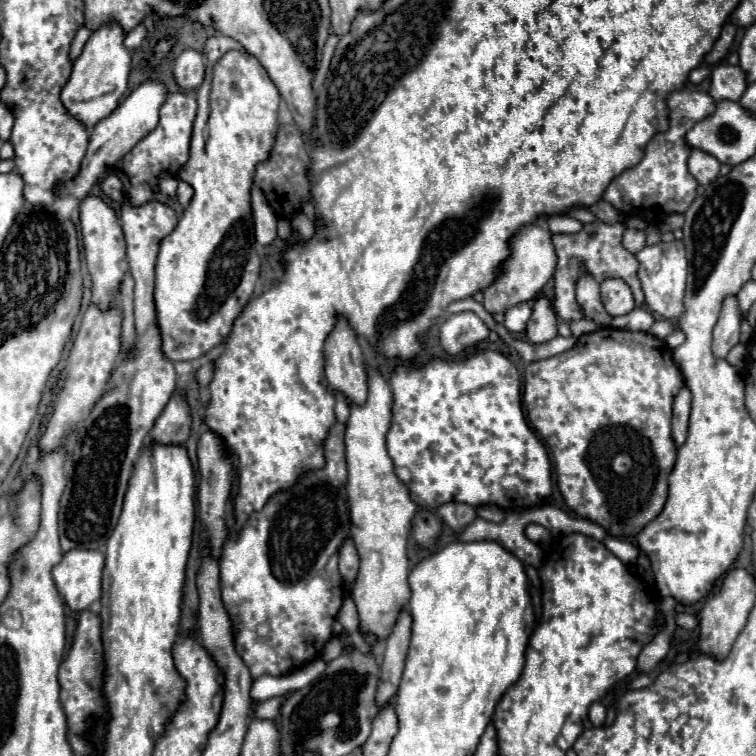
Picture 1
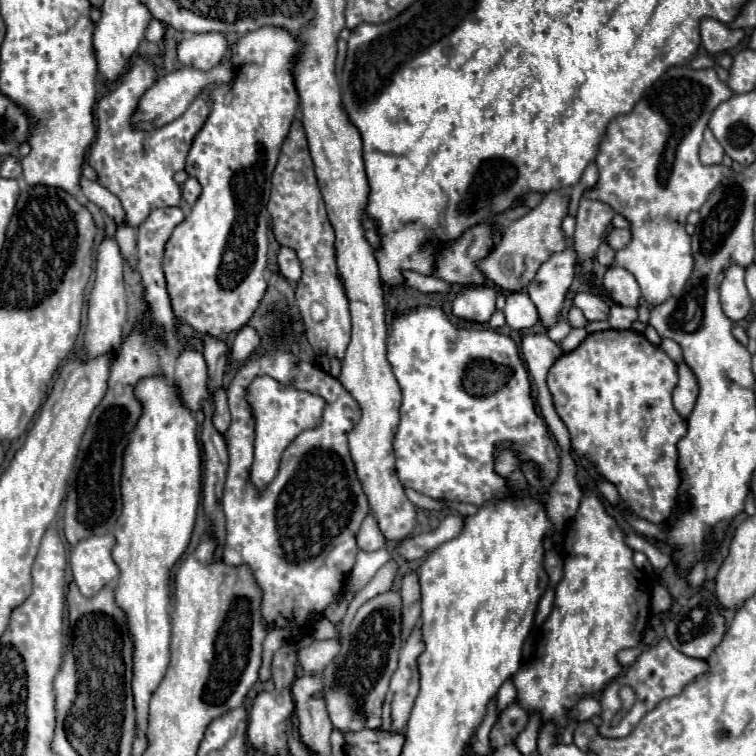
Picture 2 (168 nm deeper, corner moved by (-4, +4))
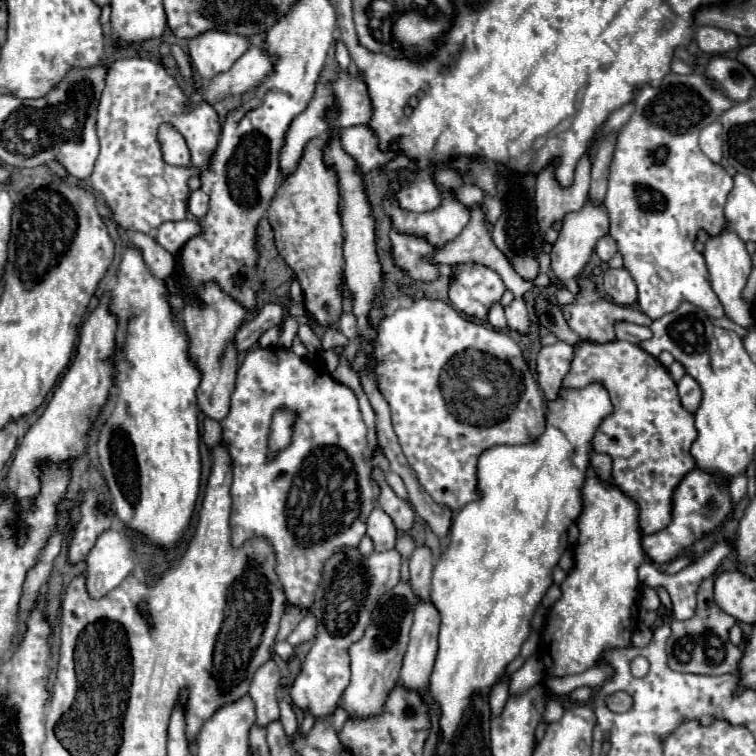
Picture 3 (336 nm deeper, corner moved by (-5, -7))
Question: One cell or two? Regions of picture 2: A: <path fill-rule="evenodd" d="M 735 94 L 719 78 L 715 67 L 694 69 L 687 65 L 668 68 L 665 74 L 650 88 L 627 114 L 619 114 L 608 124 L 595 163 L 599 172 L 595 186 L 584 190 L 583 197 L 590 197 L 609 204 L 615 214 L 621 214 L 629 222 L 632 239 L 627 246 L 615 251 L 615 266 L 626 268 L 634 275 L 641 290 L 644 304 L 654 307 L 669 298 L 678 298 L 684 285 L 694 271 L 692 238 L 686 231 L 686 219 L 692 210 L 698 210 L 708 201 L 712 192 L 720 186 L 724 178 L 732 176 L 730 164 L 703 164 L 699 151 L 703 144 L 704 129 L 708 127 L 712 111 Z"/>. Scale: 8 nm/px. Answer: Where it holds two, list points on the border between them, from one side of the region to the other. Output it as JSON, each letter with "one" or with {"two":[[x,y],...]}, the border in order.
{"A":"one"}

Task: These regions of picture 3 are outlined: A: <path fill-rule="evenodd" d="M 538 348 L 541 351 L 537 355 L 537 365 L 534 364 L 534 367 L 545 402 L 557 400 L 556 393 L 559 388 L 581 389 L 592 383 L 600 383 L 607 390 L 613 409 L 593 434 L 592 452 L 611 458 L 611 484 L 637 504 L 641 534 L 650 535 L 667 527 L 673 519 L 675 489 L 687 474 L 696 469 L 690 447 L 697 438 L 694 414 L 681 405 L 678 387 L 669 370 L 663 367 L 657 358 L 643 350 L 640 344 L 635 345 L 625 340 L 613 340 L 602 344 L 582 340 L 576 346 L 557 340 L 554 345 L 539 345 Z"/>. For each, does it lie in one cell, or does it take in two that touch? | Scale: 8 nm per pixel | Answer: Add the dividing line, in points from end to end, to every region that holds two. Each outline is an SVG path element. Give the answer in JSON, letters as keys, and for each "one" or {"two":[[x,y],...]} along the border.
{"A":{"two":[[576,346],[568,371],[562,378],[562,387]]}}

